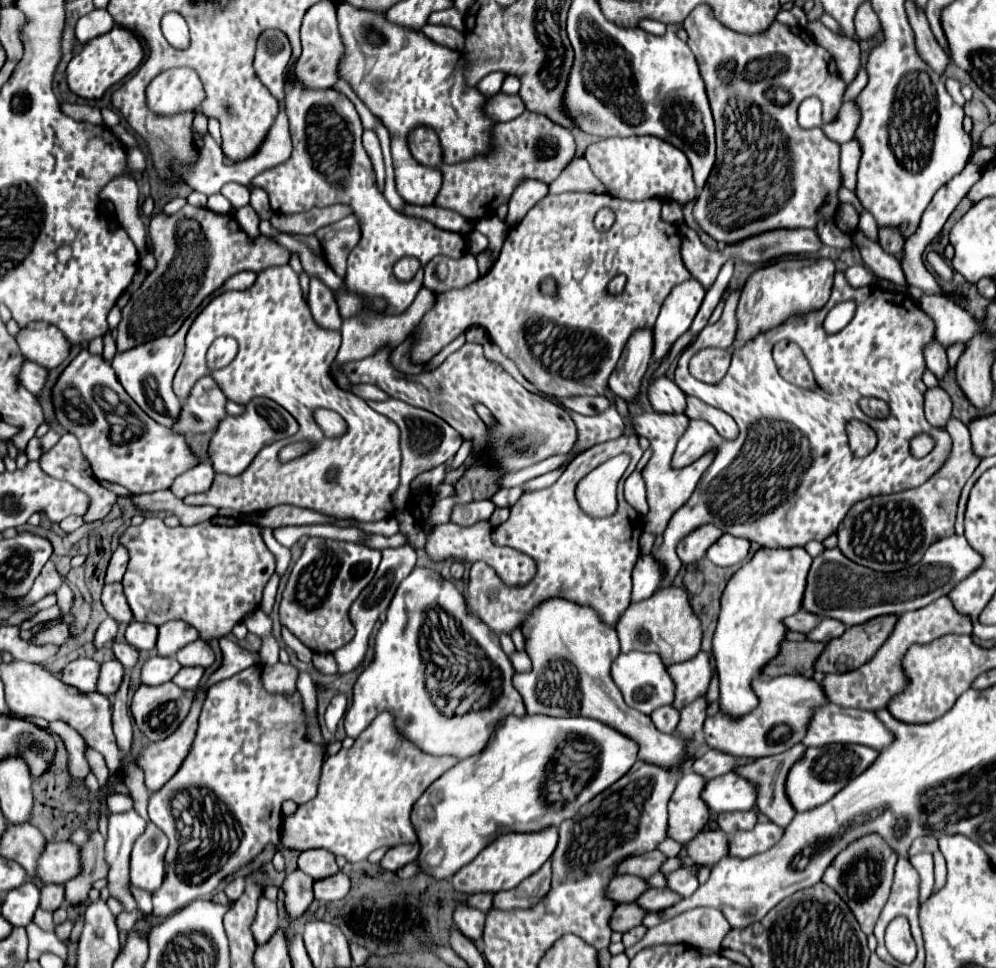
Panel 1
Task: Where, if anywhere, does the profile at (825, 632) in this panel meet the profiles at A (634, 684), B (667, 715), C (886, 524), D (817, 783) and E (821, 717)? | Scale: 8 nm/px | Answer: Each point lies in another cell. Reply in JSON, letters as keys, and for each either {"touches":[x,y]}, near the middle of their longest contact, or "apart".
{"A":"apart","B":"apart","C":"apart","D":"apart","E":"apart"}

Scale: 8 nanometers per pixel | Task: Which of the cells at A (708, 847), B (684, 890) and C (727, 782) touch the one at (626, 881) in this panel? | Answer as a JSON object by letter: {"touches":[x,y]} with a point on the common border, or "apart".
{"A":"apart","B":"apart","C":"apart"}

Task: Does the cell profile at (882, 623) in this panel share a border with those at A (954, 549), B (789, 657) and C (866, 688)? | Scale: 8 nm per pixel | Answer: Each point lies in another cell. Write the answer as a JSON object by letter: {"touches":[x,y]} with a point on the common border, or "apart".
{"A":{"touches":[872,619]},"B":{"touches":[816,658]},"C":{"touches":[871,658]}}

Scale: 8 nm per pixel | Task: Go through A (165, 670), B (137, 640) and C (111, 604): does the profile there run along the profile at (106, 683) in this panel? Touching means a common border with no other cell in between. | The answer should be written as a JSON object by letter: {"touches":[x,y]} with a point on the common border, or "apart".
{"A":"apart","B":"apart","C":"apart"}

